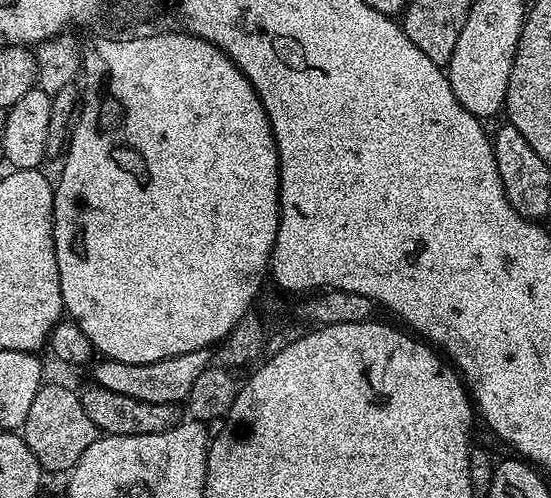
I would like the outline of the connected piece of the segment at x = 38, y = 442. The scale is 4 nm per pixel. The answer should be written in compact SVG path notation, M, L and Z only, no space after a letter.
M42 384L32 401L27 419L21 426L22 438L28 448L32 448L43 471L73 470L80 456L84 456L84 448L88 448L100 437L99 429L88 418L88 413L82 406L81 397L77 393L74 395L74 392L71 387Z

